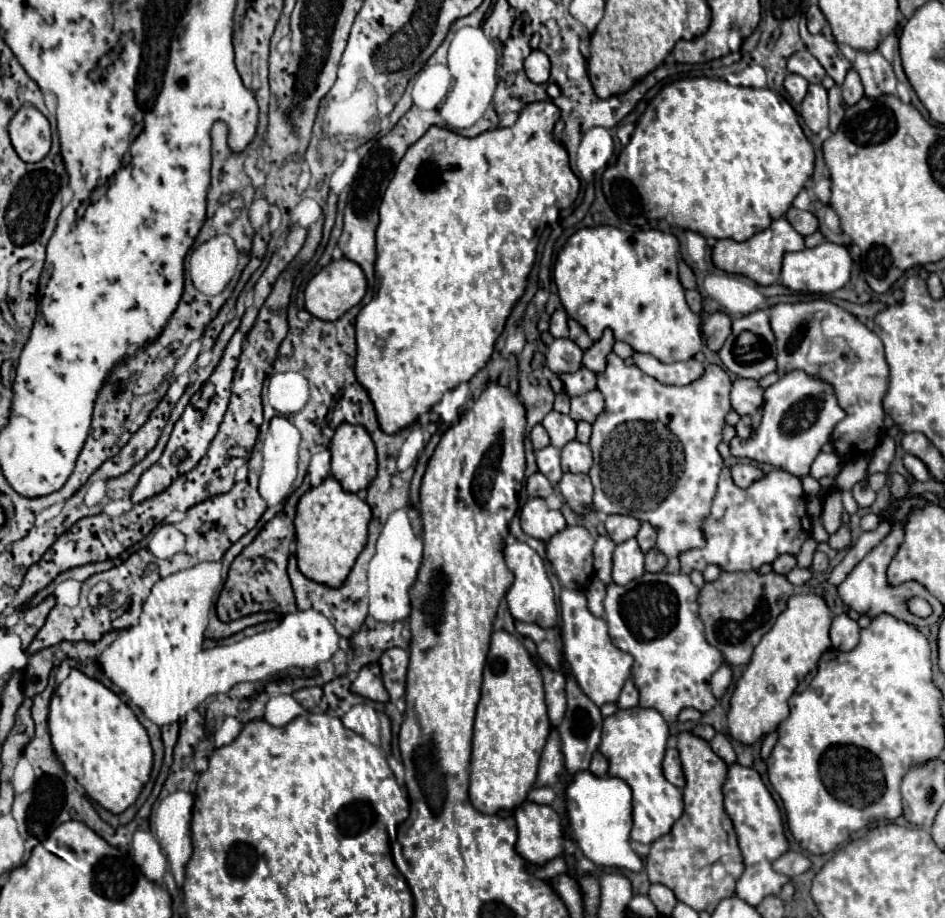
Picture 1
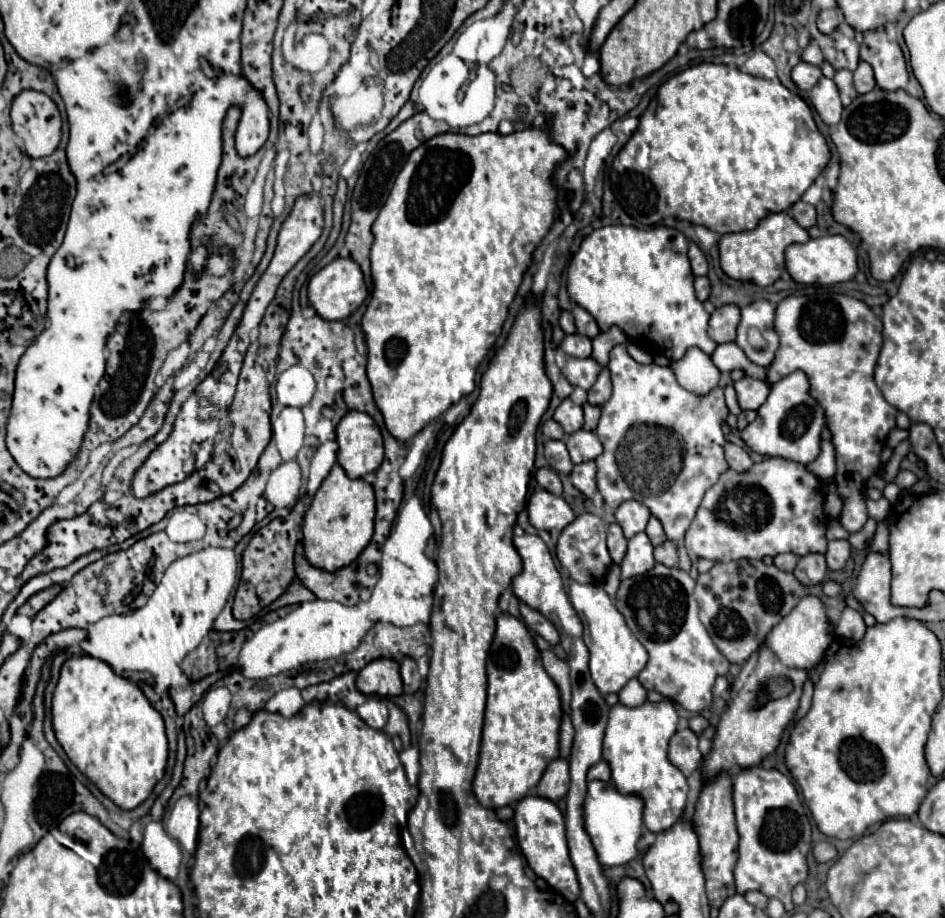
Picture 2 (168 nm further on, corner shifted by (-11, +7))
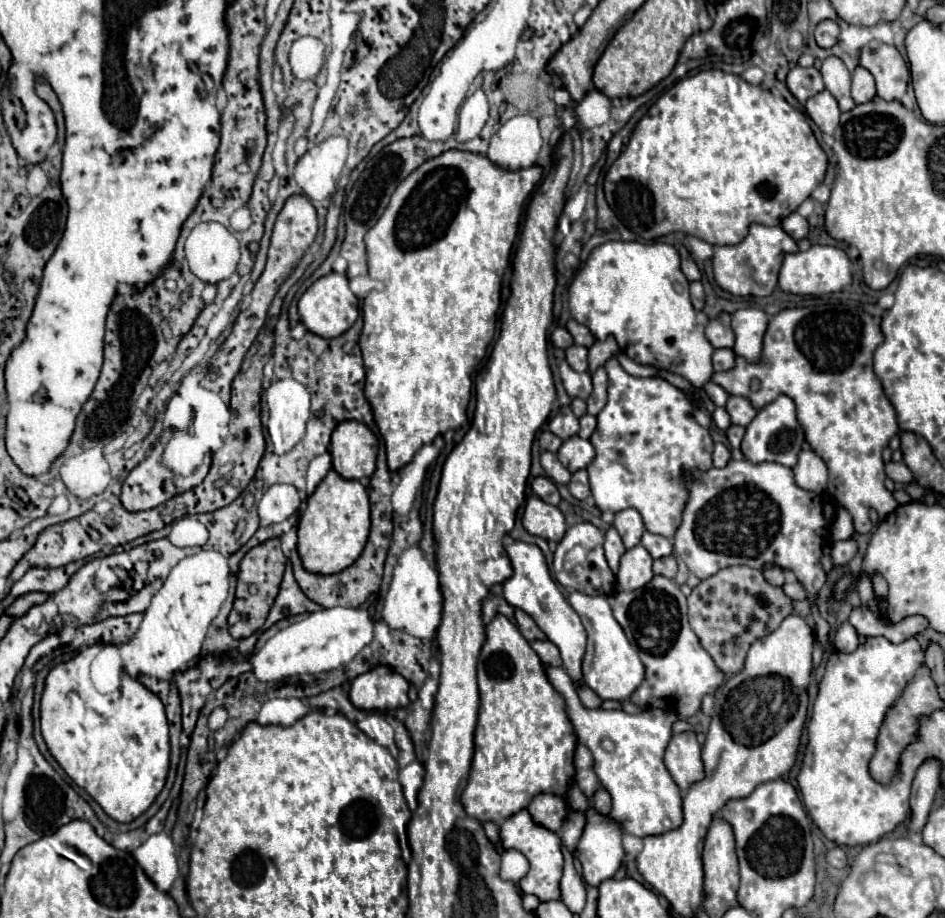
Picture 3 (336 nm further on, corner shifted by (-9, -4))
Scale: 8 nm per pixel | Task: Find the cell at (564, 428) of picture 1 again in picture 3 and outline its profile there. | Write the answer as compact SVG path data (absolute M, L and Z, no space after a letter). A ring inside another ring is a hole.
M560 407L560 413L550 419L548 429L554 435L558 435L560 439L566 441L566 439L570 439L572 435L578 433L578 419L574 417L574 413L572 413L570 407Z

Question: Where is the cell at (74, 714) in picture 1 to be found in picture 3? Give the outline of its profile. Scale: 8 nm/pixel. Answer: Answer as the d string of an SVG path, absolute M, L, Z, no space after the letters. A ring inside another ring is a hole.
M104 643L84 647L70 661L50 669L40 701L40 729L52 757L66 771L66 775L78 787L82 787L104 809L108 817L120 823L130 823L154 803L154 799L158 797L158 793L166 783L170 767L168 721L162 701L130 675L124 675L124 683L116 693L102 695L94 689L88 667L102 647Z

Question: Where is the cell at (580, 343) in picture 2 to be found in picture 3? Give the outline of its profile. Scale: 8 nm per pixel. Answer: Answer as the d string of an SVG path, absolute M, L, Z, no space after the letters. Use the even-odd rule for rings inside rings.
M572 345L566 349L566 361L576 371L588 371L588 349Z

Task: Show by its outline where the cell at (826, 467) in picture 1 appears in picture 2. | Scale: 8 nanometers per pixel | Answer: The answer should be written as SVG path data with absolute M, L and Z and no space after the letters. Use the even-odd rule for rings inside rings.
M824 440L822 442L822 452L820 456L806 466L812 474L816 474L818 478L832 478L836 474L836 452L834 452L834 446Z

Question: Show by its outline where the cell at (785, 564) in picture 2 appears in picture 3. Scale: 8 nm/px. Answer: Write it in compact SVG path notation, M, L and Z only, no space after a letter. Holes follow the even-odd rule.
M766 567L766 569L764 569L764 579L766 579L770 585L782 587L782 585L784 585L784 571L782 571L780 567Z

